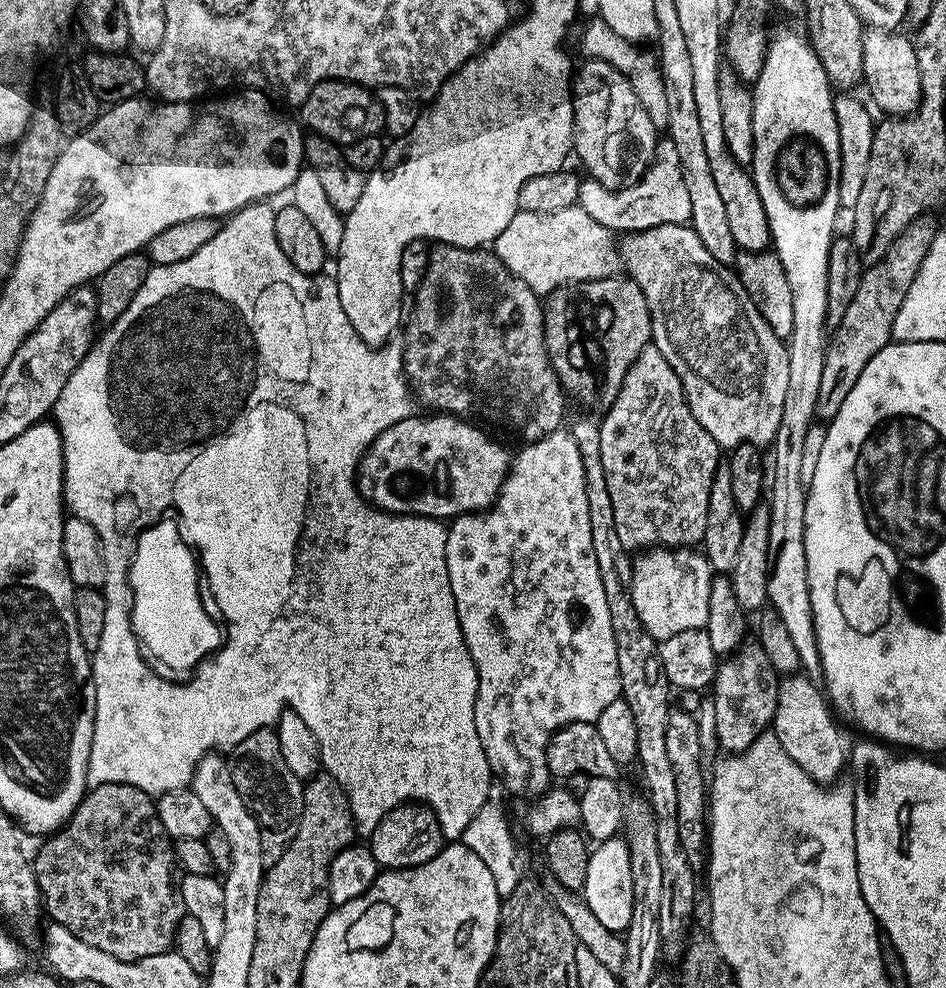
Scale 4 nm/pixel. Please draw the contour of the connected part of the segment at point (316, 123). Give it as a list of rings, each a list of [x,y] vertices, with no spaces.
[[[324,80],[314,86],[303,104],[299,105],[298,112],[303,127],[309,133],[330,138],[341,146],[358,142],[358,138],[380,136],[384,127],[384,115],[375,91],[349,80]]]

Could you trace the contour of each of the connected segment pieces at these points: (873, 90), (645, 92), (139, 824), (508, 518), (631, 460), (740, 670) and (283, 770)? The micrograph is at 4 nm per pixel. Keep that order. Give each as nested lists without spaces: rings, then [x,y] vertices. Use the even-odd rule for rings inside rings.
[[[869,27],[864,34],[864,79],[868,84],[868,92],[872,95],[871,103],[884,111],[888,118],[898,116],[911,116],[920,107],[922,95],[922,74],[918,58],[916,57],[916,45],[896,30],[886,28]]]
[[[593,18],[585,26],[580,36],[580,48],[585,52],[585,57],[601,60],[618,69],[630,82],[634,94],[638,94],[638,102],[642,102],[646,114],[650,114],[650,122],[654,122],[657,130],[667,129],[670,109],[666,106],[666,86],[655,51],[647,52],[647,47],[622,38],[622,34],[614,34],[614,30],[610,30],[610,26],[606,26],[606,22],[599,18]]]
[[[97,784],[91,790],[85,791],[84,799],[80,805],[72,811],[72,817],[63,828],[51,833],[43,841],[44,845],[36,852],[36,858],[31,861],[31,866],[36,874],[37,886],[40,888],[40,898],[43,911],[49,912],[51,923],[66,926],[70,934],[82,938],[82,942],[90,942],[90,946],[98,946],[98,950],[106,950],[119,960],[141,960],[154,954],[162,954],[173,947],[176,938],[176,927],[180,919],[185,916],[184,899],[180,896],[178,887],[178,865],[173,841],[170,839],[164,827],[156,816],[156,805],[153,797],[129,784]]]
[[[561,428],[558,431],[543,436],[540,440],[527,443],[525,448],[516,458],[513,459],[507,478],[496,494],[496,500],[492,503],[491,508],[485,508],[482,512],[464,512],[461,516],[455,517],[447,525],[448,537],[446,538],[446,566],[450,574],[450,590],[454,594],[454,602],[458,610],[458,622],[462,626],[462,634],[466,646],[470,650],[470,654],[474,658],[474,666],[478,670],[478,694],[474,702],[474,726],[478,726],[478,738],[482,742],[482,746],[486,750],[486,758],[488,765],[492,767],[493,773],[497,777],[504,779],[504,784],[512,792],[525,792],[528,798],[535,798],[548,791],[550,787],[550,773],[548,771],[548,763],[546,762],[546,750],[550,738],[560,728],[565,728],[568,724],[574,722],[593,723],[602,714],[602,710],[606,710],[606,706],[610,706],[610,702],[621,699],[620,695],[620,675],[618,674],[618,650],[614,646],[614,626],[610,626],[610,606],[606,602],[606,594],[602,590],[602,574],[598,574],[598,561],[594,559],[594,542],[590,539],[590,505],[586,502],[586,478],[583,473],[582,458],[579,457],[578,444],[574,441],[571,431]]]
[[[649,346],[638,354],[634,366],[626,374],[626,382],[622,382],[622,390],[618,398],[609,406],[608,411],[603,413],[600,420],[600,437],[602,438],[602,470],[606,470],[606,486],[610,490],[610,503],[614,505],[614,526],[618,526],[618,538],[622,538],[622,546],[629,550],[647,550],[650,548],[683,548],[685,546],[696,546],[703,541],[706,530],[706,510],[710,506],[710,486],[716,477],[717,468],[721,467],[722,449],[711,434],[694,418],[694,414],[688,405],[688,399],[684,393],[682,382],[678,374],[674,374],[674,366],[666,362],[662,350]]]
[[[754,640],[739,646],[731,656],[725,657],[717,665],[712,683],[712,699],[715,702],[717,745],[723,751],[730,754],[744,752],[771,727],[779,681],[780,674],[774,670],[760,644]]]
[[[260,728],[247,736],[241,744],[231,749],[226,763],[232,769],[232,781],[242,802],[246,802],[250,814],[260,824],[265,865],[278,862],[300,823],[304,809],[304,784],[290,770],[290,766],[286,766],[272,728]]]

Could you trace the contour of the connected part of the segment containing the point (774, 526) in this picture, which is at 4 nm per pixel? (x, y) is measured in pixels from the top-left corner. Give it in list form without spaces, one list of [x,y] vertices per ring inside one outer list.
[[[780,32],[776,37],[771,37],[764,53],[764,65],[760,71],[759,78],[754,81],[754,87],[751,89],[752,105],[754,106],[754,150],[750,161],[750,171],[752,180],[756,184],[758,196],[762,198],[762,206],[766,206],[766,220],[772,231],[771,247],[775,254],[782,262],[786,270],[786,276],[790,282],[790,288],[794,294],[794,330],[790,339],[787,341],[788,357],[790,358],[790,382],[786,386],[786,402],[782,405],[782,422],[778,424],[778,434],[772,439],[770,445],[770,487],[766,492],[766,503],[770,510],[770,546],[768,547],[768,601],[771,611],[779,613],[782,622],[786,622],[786,628],[790,633],[790,639],[794,642],[794,647],[798,650],[801,669],[812,678],[821,675],[820,654],[816,645],[816,631],[814,630],[814,614],[810,604],[810,582],[808,581],[808,571],[806,570],[806,498],[808,489],[801,479],[801,463],[804,451],[805,437],[807,430],[816,420],[816,407],[818,406],[818,389],[822,383],[822,366],[826,366],[826,350],[830,339],[830,329],[828,327],[828,311],[826,310],[826,284],[828,282],[828,259],[830,258],[830,246],[834,237],[837,235],[836,219],[840,216],[842,201],[840,198],[840,171],[842,170],[842,146],[840,145],[840,131],[838,122],[834,114],[834,89],[828,82],[828,75],[818,58],[818,54],[812,49],[811,43],[803,35],[799,36],[796,32]]]

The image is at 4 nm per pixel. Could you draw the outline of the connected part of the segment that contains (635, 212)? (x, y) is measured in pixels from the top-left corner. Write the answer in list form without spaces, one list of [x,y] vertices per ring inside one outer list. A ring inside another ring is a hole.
[[[667,138],[656,146],[656,158],[644,171],[644,177],[625,188],[611,189],[597,180],[584,178],[580,181],[578,203],[594,222],[606,226],[614,234],[645,232],[654,226],[688,224],[692,218],[690,193],[686,190],[686,178],[682,172],[682,158],[678,158],[678,146]]]

